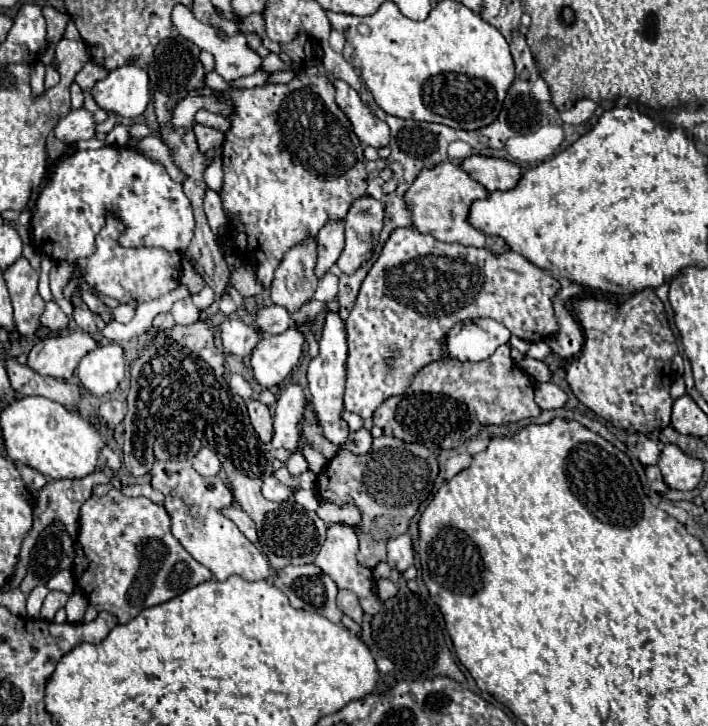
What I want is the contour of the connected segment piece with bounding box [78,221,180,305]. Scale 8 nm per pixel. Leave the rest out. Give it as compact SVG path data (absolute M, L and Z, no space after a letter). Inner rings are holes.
M108 221L102 231L96 235L96 253L78 265L84 269L84 281L94 287L100 295L112 297L120 303L134 303L140 305L144 301L158 299L178 287L178 273L180 273L180 255L168 253L158 247L140 247L140 249L128 249L120 247L116 243L116 237L124 229L116 221ZM174 257L174 265L172 265ZM174 267L174 277L172 277Z

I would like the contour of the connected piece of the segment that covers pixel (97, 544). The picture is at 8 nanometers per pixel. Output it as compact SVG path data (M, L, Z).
M110 489L110 491L108 491L106 495L102 495L102 497L92 495L92 497L82 505L80 515L78 515L78 533L76 533L76 537L74 537L74 561L72 561L72 573L74 573L76 587L78 587L80 591L84 591L88 603L94 605L96 611L108 611L108 613L116 615L116 617L118 617L118 623L122 623L122 625L128 623L130 619L134 619L140 611L144 611L144 609L148 609L148 607L154 607L154 605L160 605L160 603L166 603L166 601L170 601L172 597L182 595L184 591L188 591L188 589L192 589L192 587L196 587L196 585L200 585L200 583L212 579L212 573L210 573L204 565L200 565L198 561L194 561L192 555L190 555L190 553L188 553L188 551L186 551L186 549L174 539L172 529L170 529L170 517L168 517L168 513L166 513L164 507L160 507L160 505L156 505L156 503L152 503L150 499L144 499L144 497L136 497L136 499L124 497L118 489Z

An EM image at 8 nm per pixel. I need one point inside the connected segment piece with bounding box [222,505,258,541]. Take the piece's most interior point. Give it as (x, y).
(245, 524)

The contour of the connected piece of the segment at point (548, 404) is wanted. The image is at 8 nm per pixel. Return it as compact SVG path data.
M540 383L536 387L536 405L540 409L560 409L568 403L568 395L554 383Z

